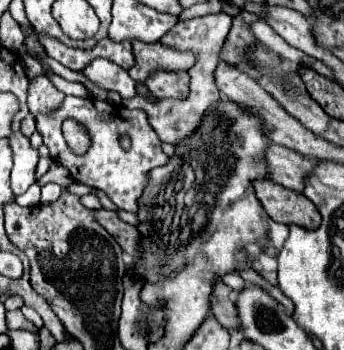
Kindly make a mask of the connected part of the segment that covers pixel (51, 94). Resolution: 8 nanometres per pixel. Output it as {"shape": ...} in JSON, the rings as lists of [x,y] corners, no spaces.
{"shape":[[[40,74],[36,78],[30,78],[28,84],[28,108],[32,116],[48,114],[60,106],[64,100],[64,94],[50,82],[46,74]]]}

